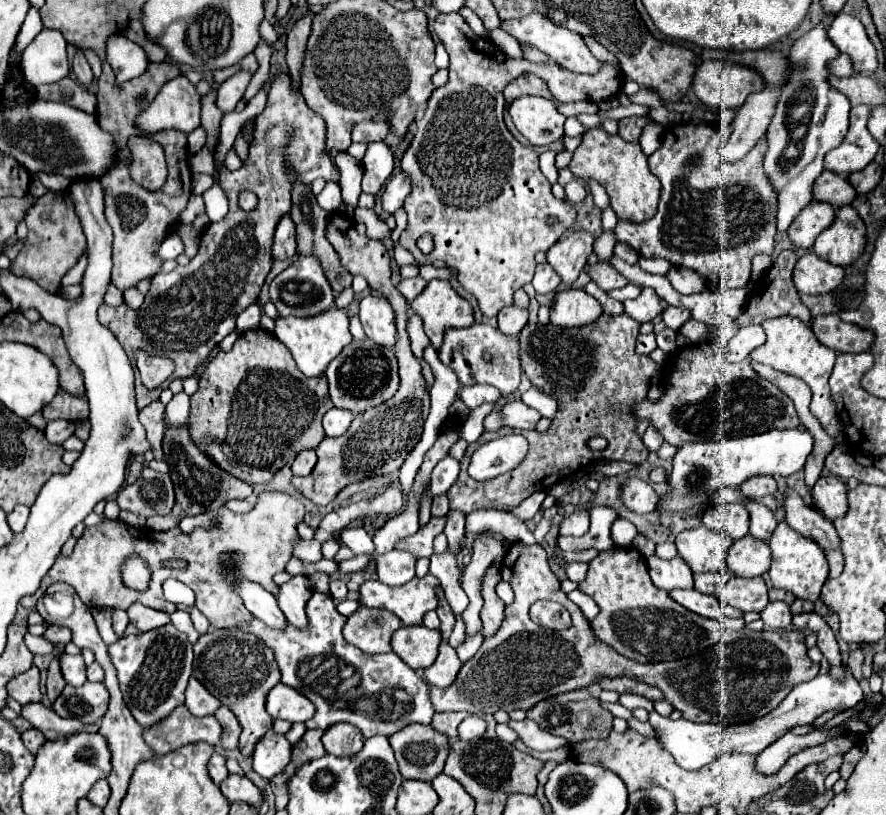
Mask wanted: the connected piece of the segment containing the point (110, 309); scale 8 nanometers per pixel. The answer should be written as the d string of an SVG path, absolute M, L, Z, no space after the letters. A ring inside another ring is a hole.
M277 72L269 86L267 106L257 116L255 140L245 166L235 172L225 168L219 172L219 184L229 198L229 214L221 222L207 226L209 230L201 234L199 252L189 266L177 266L169 274L153 276L139 310L101 304L99 322L111 328L125 350L143 348L151 354L167 356L177 364L175 378L193 376L211 350L235 330L237 316L249 304L257 302L265 276L271 270L271 238L275 226L291 210L293 172L303 184L311 184L315 178L339 180L339 172L333 168L331 156L323 152L323 146L323 118L309 110L301 92L293 88L289 72ZM243 190L257 194L257 206L251 212L239 206L239 194Z

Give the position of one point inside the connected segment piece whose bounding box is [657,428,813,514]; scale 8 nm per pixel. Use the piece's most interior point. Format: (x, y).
(728, 463)

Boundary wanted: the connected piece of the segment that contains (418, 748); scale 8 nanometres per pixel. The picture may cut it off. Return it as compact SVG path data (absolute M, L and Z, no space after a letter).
M411 724L389 738L403 778L431 782L443 772L449 738L431 726Z

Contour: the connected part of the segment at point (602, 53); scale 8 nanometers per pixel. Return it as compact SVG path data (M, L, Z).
M583 36L583 40L585 40L587 48L589 48L601 62L615 62L615 64L617 64L617 58L615 58L605 46L601 46L597 40L593 40L591 36Z

